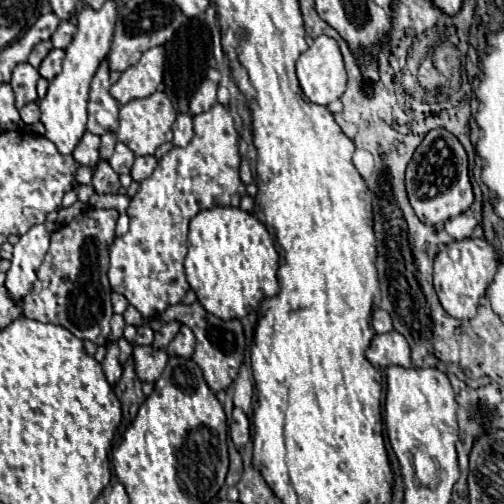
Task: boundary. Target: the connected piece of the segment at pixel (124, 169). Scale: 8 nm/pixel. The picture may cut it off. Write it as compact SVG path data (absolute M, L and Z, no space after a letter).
M116 143L116 151L114 155L110 157L110 167L122 175L122 173L130 173L132 169L132 163L134 163L134 153L124 145L124 143Z

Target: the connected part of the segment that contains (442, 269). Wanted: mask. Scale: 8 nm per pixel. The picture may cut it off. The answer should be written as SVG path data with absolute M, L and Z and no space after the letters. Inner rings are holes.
M470 239L460 243L460 251L444 249L434 259L434 287L442 307L456 319L472 319L476 315L476 307L480 297L486 293L486 287L494 279L498 261L496 251L486 239Z

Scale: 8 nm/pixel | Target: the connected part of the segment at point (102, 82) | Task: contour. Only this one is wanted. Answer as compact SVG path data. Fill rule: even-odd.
M104 59L92 79L90 85L90 101L88 101L88 131L94 135L104 135L108 131L118 129L118 103L110 97L110 67L108 59Z

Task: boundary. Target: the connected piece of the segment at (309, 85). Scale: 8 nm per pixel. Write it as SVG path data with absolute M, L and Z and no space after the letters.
M320 35L300 55L296 73L304 95L316 105L328 105L336 101L346 89L346 69L332 37Z

